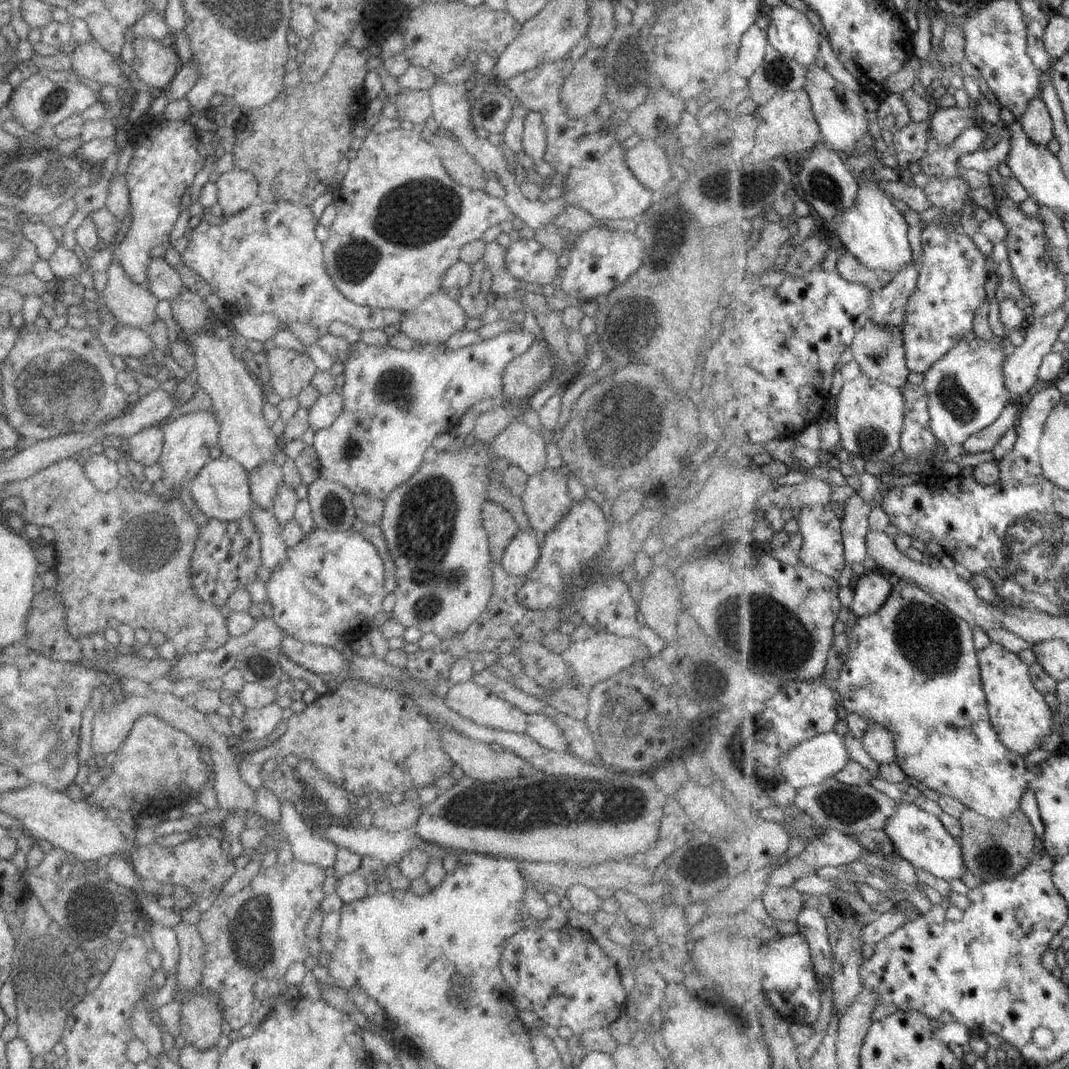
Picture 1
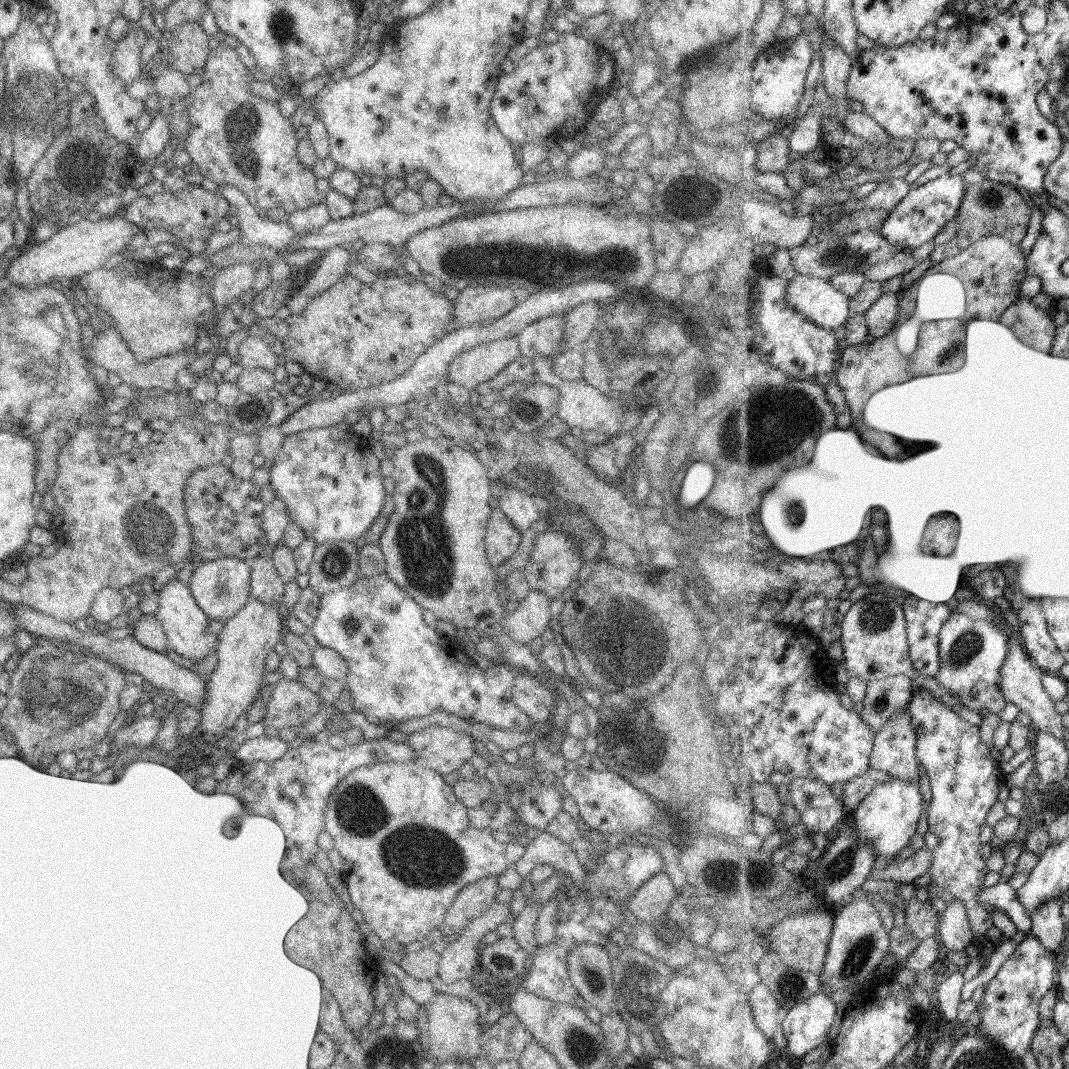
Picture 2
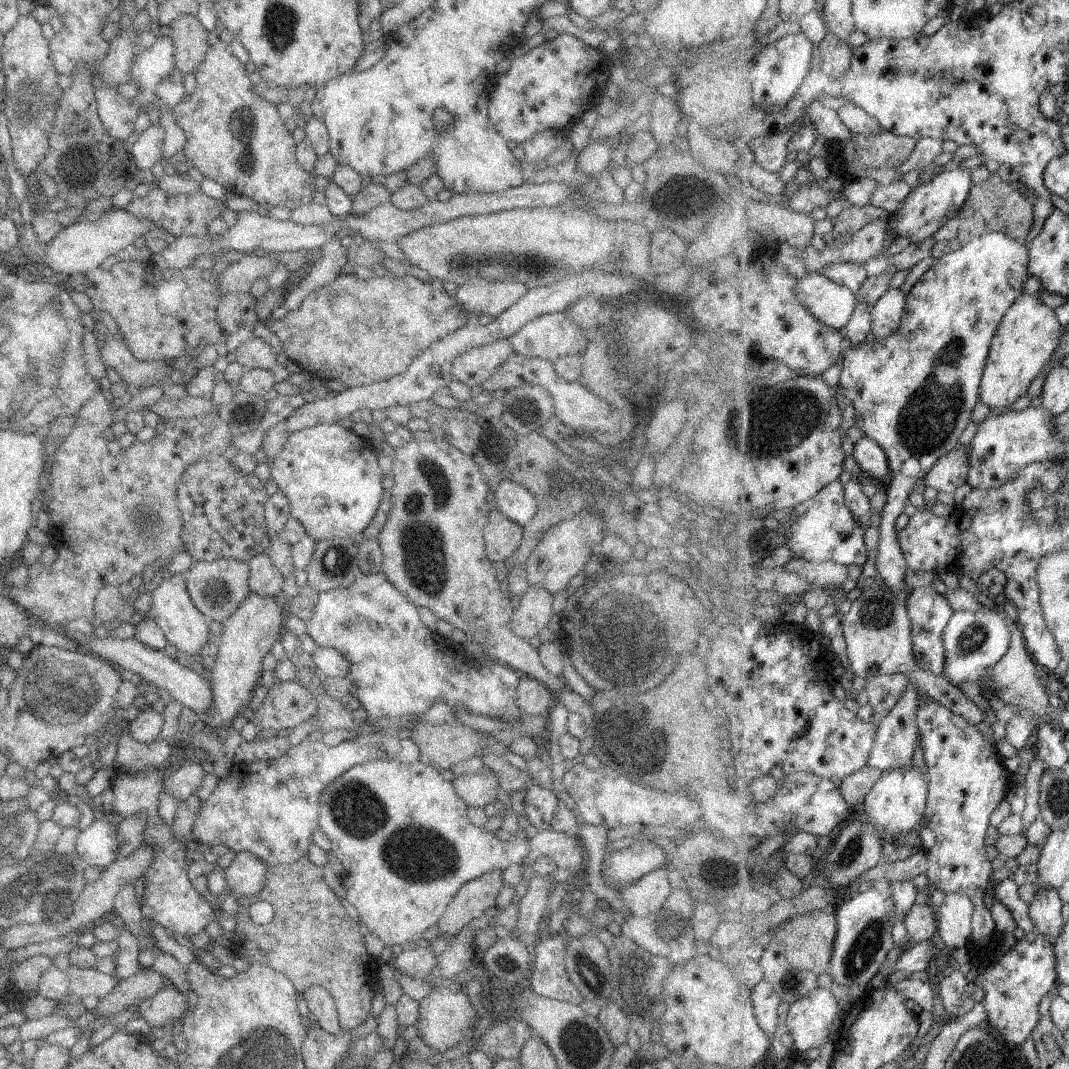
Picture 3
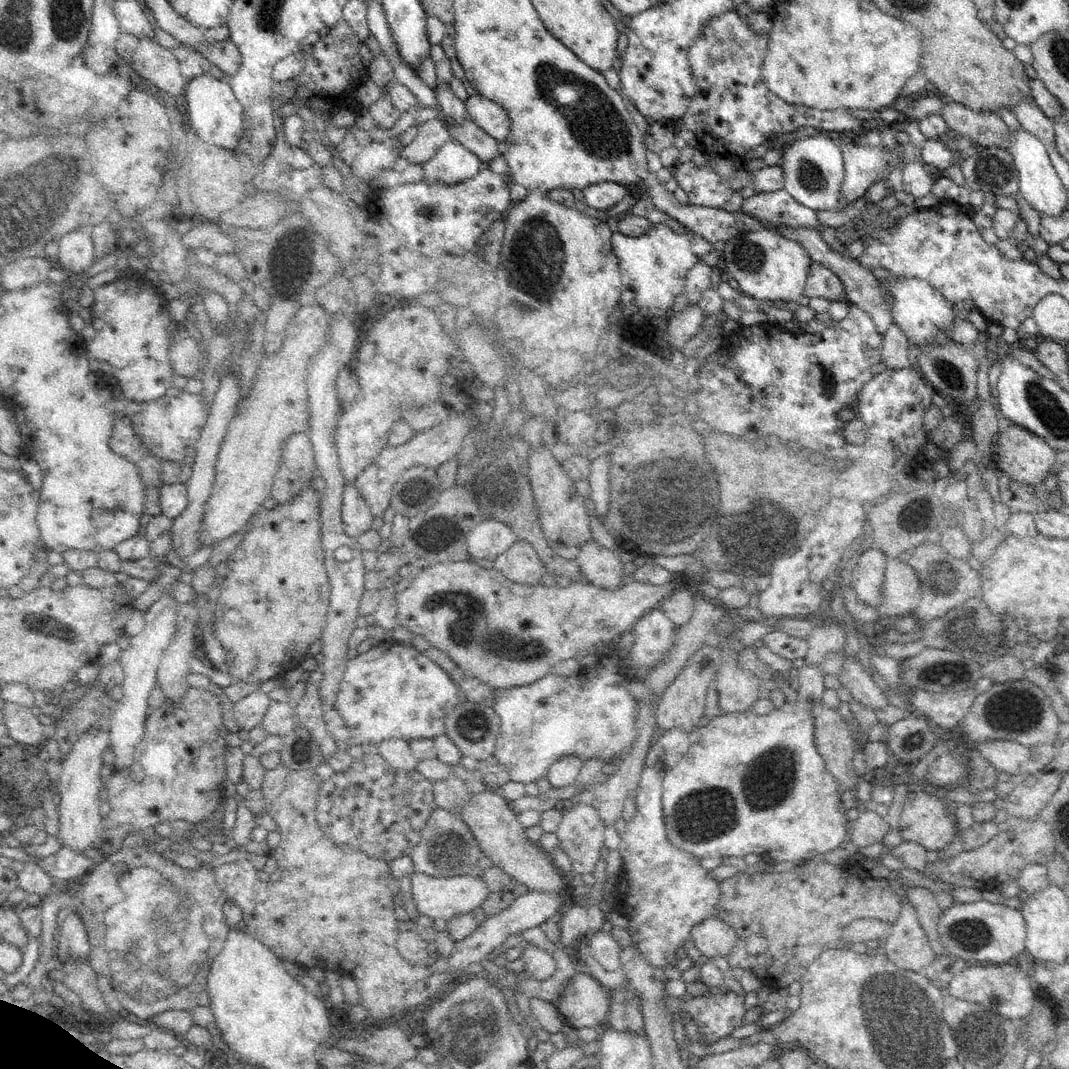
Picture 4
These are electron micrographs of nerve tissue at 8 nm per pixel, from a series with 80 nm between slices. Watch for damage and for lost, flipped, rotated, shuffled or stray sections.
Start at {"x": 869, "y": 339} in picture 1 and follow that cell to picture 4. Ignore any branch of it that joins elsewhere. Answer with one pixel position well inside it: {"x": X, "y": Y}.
{"x": 823, "y": 281}

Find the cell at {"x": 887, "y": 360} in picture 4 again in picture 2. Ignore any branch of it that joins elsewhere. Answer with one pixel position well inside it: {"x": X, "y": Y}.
{"x": 855, "y": 793}

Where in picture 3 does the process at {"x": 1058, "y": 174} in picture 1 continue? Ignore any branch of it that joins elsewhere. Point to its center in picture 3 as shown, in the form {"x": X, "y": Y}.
{"x": 1065, "y": 850}

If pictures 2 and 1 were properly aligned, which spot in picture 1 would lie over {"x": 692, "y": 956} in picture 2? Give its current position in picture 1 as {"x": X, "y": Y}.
{"x": 681, "y": 110}

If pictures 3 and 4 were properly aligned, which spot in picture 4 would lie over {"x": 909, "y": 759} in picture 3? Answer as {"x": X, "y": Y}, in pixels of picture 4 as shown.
{"x": 898, "y": 292}

